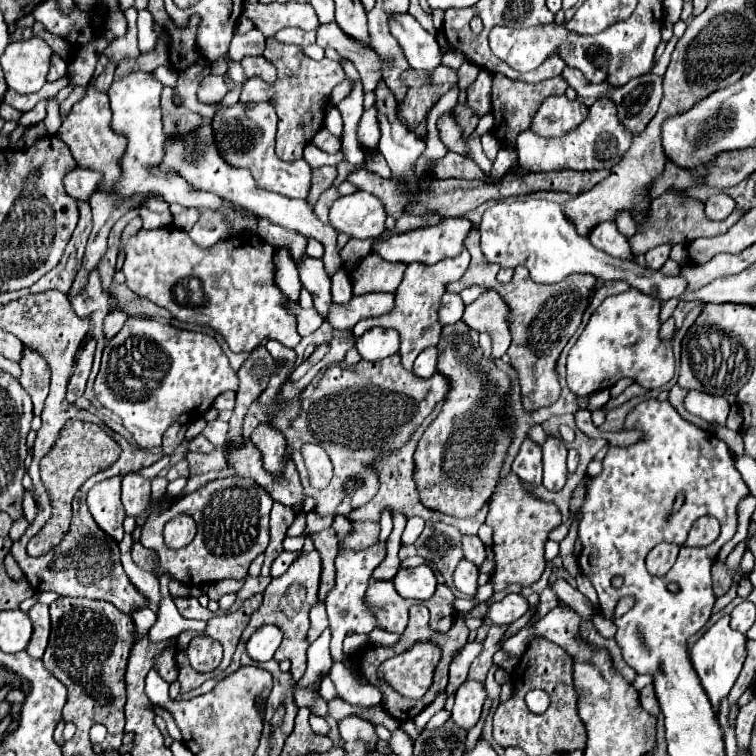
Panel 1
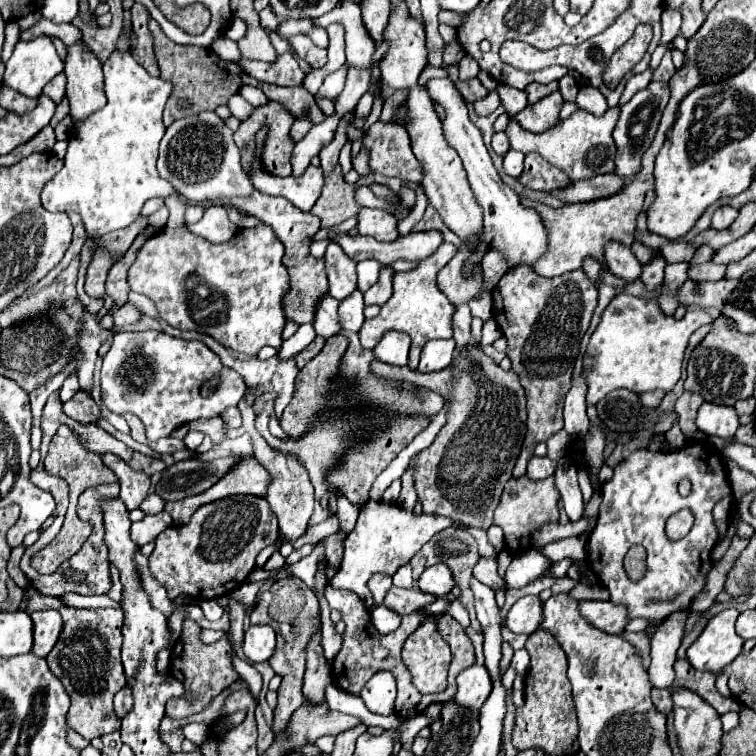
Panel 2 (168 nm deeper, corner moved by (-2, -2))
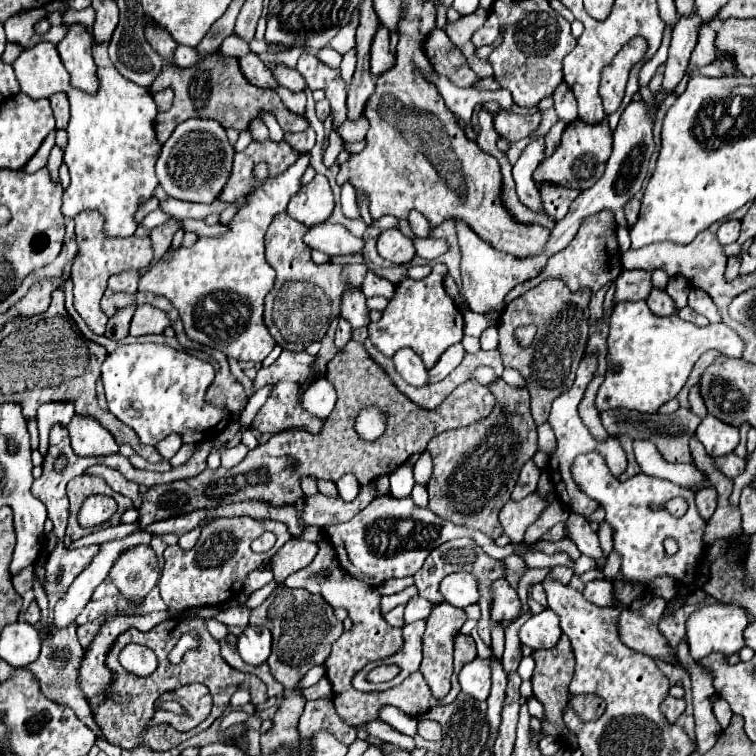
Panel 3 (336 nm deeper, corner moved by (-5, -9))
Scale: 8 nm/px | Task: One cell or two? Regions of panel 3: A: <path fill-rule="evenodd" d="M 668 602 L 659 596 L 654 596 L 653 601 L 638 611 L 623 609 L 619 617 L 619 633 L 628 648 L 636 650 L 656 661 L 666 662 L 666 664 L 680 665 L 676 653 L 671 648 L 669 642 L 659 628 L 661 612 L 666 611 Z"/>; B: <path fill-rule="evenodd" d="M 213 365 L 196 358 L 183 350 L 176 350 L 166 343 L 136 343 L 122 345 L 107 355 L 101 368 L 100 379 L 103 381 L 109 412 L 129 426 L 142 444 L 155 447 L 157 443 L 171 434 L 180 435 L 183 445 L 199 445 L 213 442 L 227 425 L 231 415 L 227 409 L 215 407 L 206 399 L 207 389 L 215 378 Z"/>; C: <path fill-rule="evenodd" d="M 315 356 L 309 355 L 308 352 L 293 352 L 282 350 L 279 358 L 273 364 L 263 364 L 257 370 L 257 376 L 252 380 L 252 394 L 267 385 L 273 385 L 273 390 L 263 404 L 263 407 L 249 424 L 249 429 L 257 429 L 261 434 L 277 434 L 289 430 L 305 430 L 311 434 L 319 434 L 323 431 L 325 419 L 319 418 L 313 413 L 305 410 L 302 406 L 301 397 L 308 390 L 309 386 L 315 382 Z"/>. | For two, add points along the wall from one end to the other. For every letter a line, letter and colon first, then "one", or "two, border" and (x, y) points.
A: one
B: one
C: one

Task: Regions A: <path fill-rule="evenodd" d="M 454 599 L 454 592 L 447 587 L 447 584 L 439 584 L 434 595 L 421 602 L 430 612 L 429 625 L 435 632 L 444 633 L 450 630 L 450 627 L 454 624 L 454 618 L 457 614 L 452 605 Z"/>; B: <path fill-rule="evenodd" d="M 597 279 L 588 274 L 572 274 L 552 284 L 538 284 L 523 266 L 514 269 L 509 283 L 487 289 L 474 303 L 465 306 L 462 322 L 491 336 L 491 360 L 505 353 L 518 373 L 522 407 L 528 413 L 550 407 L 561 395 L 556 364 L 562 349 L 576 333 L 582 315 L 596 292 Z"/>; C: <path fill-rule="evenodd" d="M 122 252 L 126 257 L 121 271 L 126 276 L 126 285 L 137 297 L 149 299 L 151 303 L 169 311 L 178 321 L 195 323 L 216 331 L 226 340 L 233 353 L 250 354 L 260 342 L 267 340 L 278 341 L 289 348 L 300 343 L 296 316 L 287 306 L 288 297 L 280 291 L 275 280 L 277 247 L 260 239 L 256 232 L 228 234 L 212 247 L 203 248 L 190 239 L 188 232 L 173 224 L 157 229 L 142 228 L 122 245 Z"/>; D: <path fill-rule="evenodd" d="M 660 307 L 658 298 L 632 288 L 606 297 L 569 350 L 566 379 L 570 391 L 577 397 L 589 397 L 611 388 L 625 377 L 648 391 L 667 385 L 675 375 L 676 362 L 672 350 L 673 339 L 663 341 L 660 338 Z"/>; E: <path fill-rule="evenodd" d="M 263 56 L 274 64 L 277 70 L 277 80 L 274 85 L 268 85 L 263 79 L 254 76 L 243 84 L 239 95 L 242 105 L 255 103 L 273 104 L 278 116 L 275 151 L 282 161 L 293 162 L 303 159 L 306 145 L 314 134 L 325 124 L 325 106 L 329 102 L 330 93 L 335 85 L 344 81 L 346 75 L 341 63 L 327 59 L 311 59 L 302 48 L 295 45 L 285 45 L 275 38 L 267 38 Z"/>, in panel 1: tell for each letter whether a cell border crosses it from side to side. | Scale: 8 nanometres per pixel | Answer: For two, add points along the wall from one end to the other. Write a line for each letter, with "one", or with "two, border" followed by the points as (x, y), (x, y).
A: one
B: two, border (495, 288), (508, 309), (507, 319), (510, 343), (506, 349), (507, 352)
C: one
D: one
E: one

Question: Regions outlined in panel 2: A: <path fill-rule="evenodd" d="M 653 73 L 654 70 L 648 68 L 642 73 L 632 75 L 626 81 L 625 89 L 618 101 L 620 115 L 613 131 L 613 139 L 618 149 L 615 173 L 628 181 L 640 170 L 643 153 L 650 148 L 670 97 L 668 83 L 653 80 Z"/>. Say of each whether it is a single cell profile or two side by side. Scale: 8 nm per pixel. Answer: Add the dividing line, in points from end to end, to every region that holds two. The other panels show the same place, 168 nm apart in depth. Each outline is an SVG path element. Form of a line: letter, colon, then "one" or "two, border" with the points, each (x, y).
A: two, border (652, 79), (644, 88), (639, 89), (620, 107)

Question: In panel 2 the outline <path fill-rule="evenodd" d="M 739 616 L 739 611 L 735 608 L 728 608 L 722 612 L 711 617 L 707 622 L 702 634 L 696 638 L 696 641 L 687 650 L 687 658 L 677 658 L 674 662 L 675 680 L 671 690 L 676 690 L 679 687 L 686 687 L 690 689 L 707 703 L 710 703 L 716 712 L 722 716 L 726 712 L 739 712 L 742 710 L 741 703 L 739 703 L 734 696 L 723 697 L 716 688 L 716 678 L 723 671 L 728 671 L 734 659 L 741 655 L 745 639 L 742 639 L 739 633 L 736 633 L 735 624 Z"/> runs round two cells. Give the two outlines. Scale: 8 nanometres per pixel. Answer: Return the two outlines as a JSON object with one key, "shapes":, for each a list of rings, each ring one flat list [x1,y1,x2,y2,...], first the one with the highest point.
{"shapes":[[[728,608,711,617,702,634,687,650,687,661,697,671,720,675,741,655,745,639,736,633,739,611]],[[677,658,673,669,675,680,671,690,686,687,686,689,698,693,702,699,716,709,720,716,726,712,739,712,742,710,743,705,734,696,726,698,717,691,715,684,717,675,706,671,697,671,690,665,687,658]]]}

